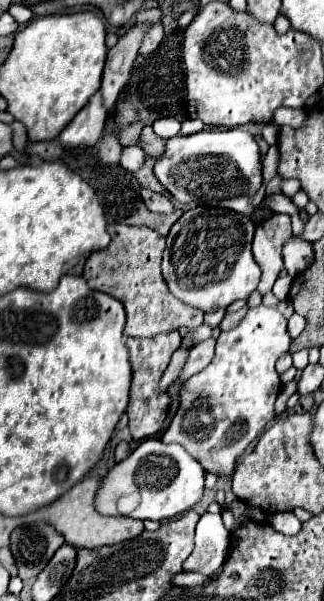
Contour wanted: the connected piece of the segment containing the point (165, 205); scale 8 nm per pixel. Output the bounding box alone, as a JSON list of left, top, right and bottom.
[140,188,174,214]

